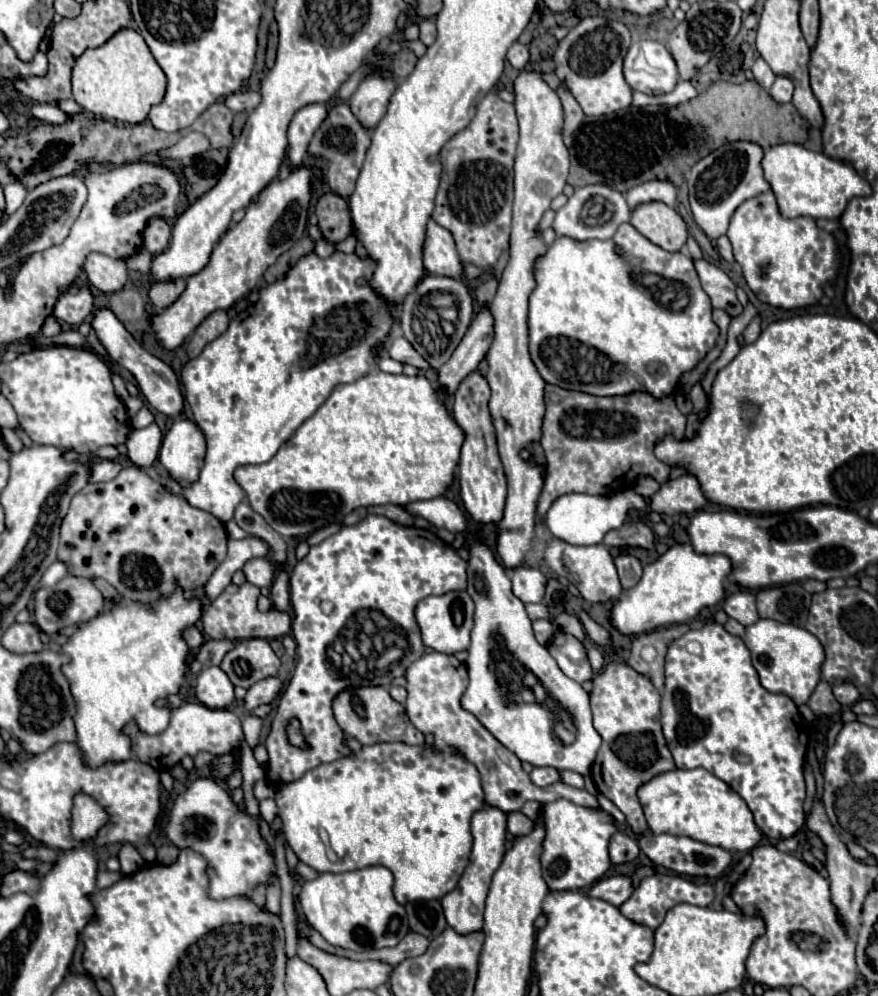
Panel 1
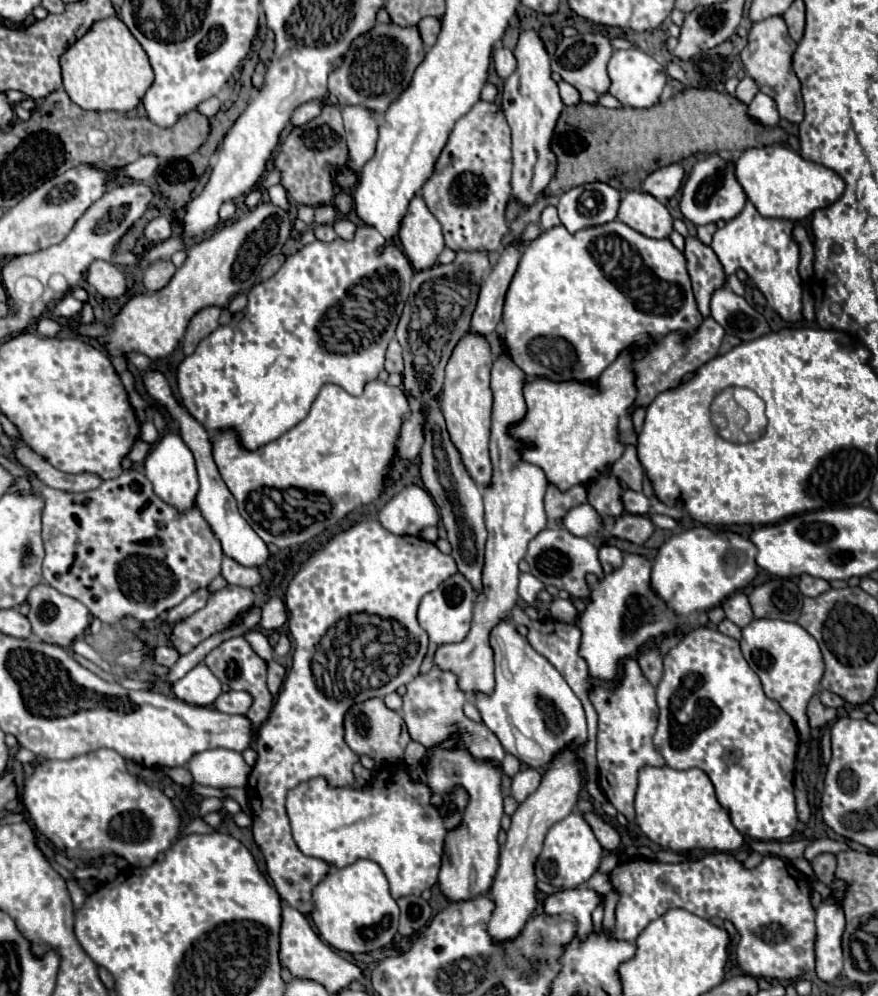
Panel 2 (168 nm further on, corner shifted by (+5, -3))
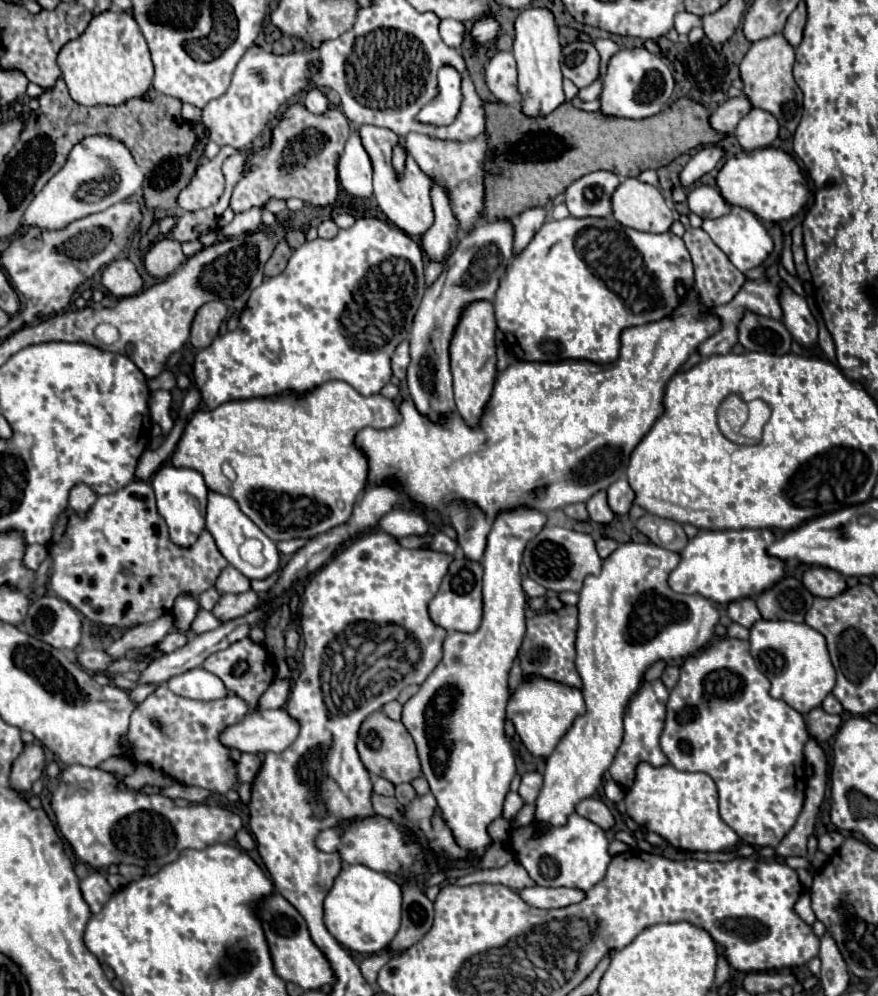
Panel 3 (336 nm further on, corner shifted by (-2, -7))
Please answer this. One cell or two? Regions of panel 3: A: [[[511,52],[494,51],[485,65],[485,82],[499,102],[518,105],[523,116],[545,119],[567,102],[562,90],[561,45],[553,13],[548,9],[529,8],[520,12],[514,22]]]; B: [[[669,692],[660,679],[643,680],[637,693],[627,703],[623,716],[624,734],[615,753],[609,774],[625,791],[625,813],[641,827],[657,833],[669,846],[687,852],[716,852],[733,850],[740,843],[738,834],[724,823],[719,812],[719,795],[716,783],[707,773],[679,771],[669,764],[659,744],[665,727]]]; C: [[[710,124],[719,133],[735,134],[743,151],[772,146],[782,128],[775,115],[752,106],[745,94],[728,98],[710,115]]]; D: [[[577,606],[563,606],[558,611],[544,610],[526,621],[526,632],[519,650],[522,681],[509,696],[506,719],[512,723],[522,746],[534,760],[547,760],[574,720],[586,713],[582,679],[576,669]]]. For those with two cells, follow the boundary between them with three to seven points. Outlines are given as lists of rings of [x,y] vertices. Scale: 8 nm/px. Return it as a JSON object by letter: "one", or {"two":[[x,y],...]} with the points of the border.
{"A":{"two":[[511,51],[516,63],[518,104]]},"B":{"two":[[668,764],[652,766],[643,761],[635,769],[633,783],[627,792]]},"C":{"two":[[753,108],[737,123],[734,132]]},"D":{"two":[[523,676],[537,674],[545,678],[568,683],[581,690]]}}

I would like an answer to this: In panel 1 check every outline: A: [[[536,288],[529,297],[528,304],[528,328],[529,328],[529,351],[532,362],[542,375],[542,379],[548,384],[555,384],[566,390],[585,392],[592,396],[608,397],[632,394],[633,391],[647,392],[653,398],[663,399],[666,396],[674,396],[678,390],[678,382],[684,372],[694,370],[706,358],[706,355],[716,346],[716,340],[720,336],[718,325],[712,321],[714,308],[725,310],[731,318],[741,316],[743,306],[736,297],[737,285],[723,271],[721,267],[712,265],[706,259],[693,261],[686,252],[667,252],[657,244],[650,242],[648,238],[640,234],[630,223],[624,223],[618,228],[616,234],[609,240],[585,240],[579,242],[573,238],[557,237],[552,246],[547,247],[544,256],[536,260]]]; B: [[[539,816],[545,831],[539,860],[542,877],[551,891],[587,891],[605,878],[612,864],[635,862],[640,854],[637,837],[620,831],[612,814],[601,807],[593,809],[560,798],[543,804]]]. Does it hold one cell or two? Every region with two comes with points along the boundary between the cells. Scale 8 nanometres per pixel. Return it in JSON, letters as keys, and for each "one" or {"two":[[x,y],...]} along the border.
{"A":{"two":[[694,261],[693,265],[699,279],[699,284],[708,296],[713,308]]},"B":{"two":[[618,829],[609,838],[608,854],[611,864]]}}

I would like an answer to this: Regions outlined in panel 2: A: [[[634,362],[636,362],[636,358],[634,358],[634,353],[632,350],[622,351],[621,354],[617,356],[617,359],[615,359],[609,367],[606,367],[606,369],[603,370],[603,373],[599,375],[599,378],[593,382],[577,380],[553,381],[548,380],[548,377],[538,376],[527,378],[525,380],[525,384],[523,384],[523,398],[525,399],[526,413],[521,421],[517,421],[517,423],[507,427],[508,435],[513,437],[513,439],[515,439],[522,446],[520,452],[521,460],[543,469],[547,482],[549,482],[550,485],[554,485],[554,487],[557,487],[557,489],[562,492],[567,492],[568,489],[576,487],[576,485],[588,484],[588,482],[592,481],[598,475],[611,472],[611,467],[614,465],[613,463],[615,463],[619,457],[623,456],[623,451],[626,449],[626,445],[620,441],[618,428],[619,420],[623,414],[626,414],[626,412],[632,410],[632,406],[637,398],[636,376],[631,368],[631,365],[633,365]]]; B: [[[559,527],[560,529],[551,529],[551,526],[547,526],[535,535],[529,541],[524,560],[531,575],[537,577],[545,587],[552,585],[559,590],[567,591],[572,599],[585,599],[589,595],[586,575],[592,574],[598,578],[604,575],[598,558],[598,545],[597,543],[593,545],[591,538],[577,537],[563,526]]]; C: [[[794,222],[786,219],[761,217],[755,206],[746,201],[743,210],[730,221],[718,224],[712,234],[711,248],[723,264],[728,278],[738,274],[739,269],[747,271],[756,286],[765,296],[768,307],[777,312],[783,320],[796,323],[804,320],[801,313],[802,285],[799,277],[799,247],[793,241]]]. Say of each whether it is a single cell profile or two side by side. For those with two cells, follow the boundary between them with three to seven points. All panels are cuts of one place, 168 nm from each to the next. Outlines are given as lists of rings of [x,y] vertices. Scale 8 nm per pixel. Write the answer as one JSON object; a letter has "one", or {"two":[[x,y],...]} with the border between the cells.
{"A":"one","B":"one","C":"one"}

